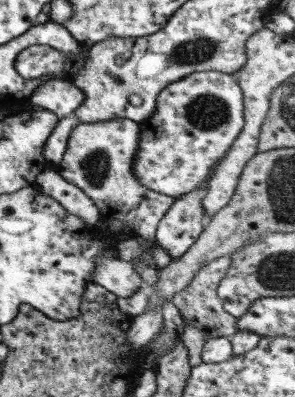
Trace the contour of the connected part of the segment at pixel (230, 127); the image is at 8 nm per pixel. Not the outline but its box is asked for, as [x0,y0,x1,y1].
[132,70,245,197]

